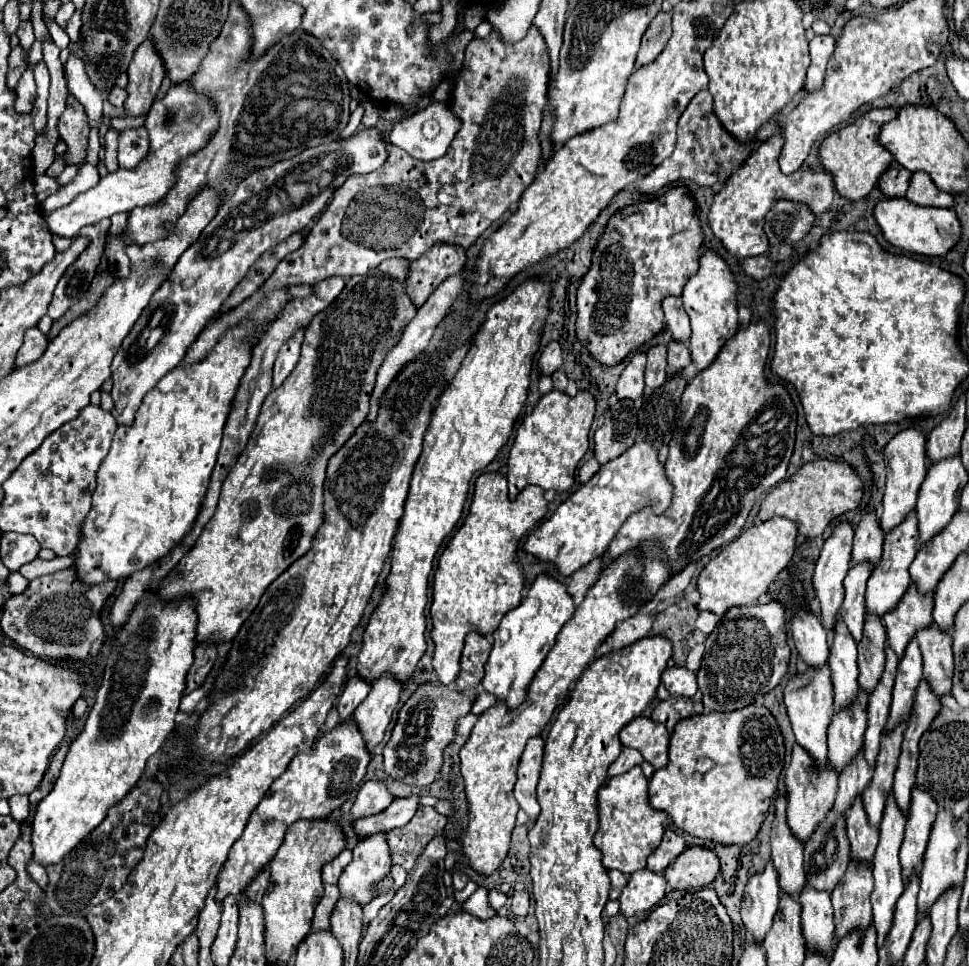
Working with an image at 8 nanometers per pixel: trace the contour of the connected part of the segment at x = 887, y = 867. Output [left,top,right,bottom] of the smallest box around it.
[871,795,905,949]

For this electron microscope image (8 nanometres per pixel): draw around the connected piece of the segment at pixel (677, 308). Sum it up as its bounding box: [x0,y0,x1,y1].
[663,297,691,341]

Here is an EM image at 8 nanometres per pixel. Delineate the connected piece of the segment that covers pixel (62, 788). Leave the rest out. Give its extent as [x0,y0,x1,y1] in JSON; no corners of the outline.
[31,589,197,867]

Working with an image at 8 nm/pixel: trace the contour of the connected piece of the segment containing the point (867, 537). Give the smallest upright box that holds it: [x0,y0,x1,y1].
[851,513,885,567]

